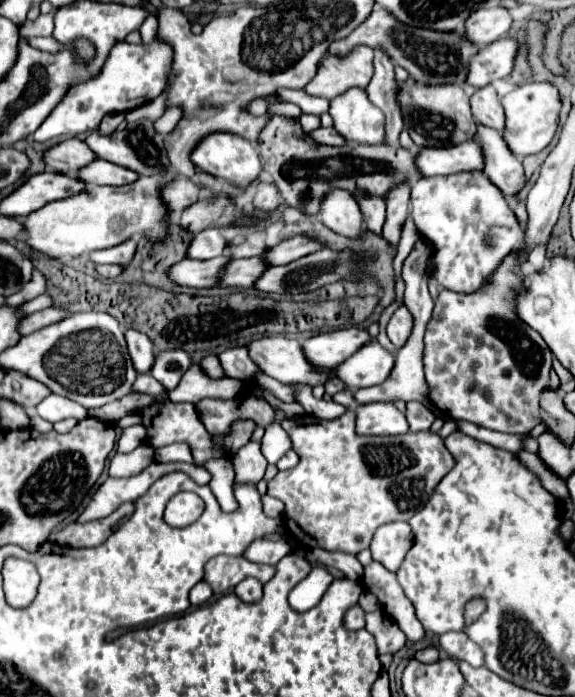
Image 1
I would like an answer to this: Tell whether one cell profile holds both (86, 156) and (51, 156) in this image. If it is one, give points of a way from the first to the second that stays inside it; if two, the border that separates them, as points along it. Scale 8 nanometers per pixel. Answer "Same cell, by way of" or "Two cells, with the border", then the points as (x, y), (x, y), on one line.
Same cell, by way of (68, 151)

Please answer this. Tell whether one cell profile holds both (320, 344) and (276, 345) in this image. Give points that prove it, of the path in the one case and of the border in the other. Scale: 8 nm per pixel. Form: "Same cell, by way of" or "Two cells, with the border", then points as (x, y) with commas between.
Two cells, with the border (301, 340), (301, 345), (303, 351), (305, 352), (306, 360), (309, 360), (309, 363), (311, 365), (315, 365), (318, 370), (326, 371)

